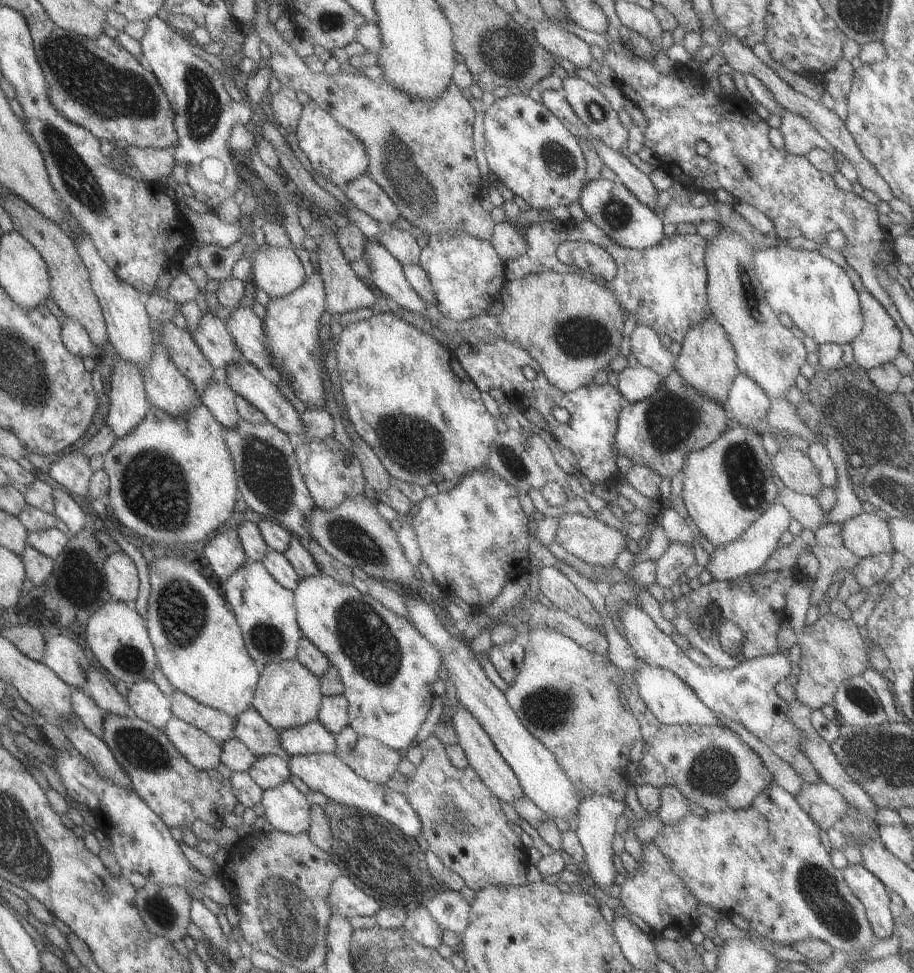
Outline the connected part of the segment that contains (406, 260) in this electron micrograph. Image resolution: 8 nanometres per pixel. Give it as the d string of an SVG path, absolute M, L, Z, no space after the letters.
M396 226L386 228L377 235L377 240L402 265L418 265L422 248L416 243L410 231L402 230Z

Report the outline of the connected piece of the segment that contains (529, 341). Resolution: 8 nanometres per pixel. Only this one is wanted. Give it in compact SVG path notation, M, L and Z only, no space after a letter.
M556 271L546 272L532 272L528 276L513 281L505 281L504 286L501 289L503 296L503 308L500 314L497 314L497 332L499 335L505 337L507 341L512 344L518 345L521 349L524 349L536 362L541 366L544 376L550 384L553 384L556 388L561 391L573 391L577 388L583 387L584 385L592 382L594 374L598 370L608 369L608 365L616 356L619 354L619 346L622 341L621 328L623 327L626 319L625 312L623 311L622 305L620 305L613 292L608 290L604 285L599 285L596 281L592 281L588 278L588 275L584 272L566 272L557 273Z

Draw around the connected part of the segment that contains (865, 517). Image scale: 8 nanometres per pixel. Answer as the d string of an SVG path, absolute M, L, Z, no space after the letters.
M862 512L842 523L843 546L859 559L895 552L891 532L885 517L876 512Z

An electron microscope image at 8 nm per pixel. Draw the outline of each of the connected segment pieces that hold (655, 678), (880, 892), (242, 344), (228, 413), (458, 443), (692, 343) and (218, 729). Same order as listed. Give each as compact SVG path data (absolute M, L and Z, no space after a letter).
M646 665L635 673L634 680L640 698L646 703L658 722L665 725L697 724L726 727L715 712L711 711L695 695L690 685L680 680L672 671Z
M849 864L842 869L843 877L854 896L865 908L872 932L878 940L884 940L895 932L893 912L889 907L888 889L866 867Z
M239 306L231 311L226 326L238 352L242 352L244 358L262 374L264 370L270 370L273 365L263 341L263 320L252 311L252 308Z
M216 368L213 380L200 395L199 400L210 409L222 426L233 429L236 428L240 418L235 403L237 394L227 385L225 376L224 369Z
M378 313L370 318L366 318L353 324L346 324L342 330L339 340L334 347L338 360L338 372L341 376L341 386L348 411L348 419L351 421L353 430L366 441L366 444L374 451L379 461L384 465L390 476L397 478L399 482L406 481L410 484L419 484L427 487L429 484L438 484L444 480L453 480L458 482L465 474L474 469L481 469L486 466L491 451L494 438L499 433L496 428L498 415L493 416L484 405L480 397L481 390L474 384L469 374L462 368L453 351L446 348L441 342L438 342L430 334L422 329L407 323L404 319L399 319L392 313Z
M712 314L702 322L693 324L684 335L681 342L682 348L675 358L675 370L690 387L696 392L701 392L708 398L719 402L722 406L726 402L729 388L734 379L739 375L736 364L735 350L730 344L726 331Z
M175 690L169 697L174 717L199 728L219 745L234 737L234 717L199 703L180 691Z

